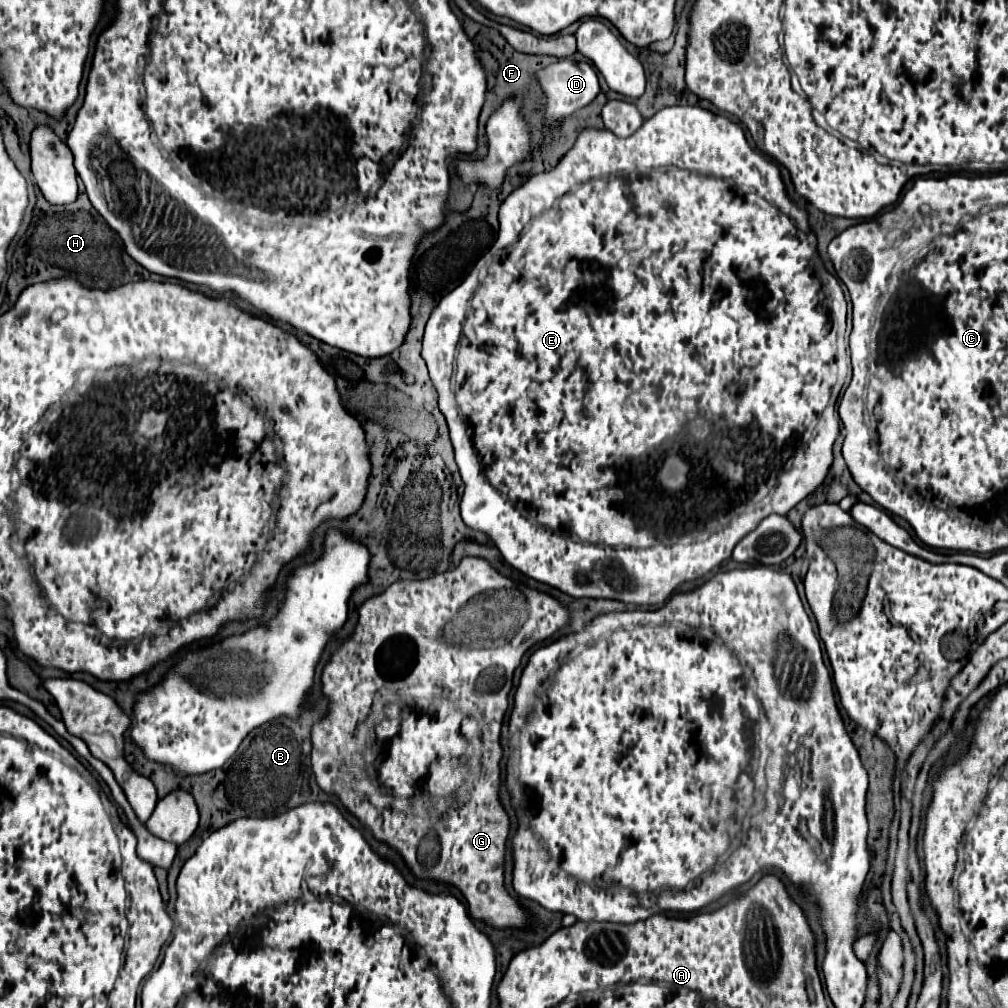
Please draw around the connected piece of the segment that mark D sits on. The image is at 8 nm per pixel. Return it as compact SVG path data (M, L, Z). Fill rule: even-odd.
M570 58L558 60L554 64L550 64L548 68L538 72L538 84L542 86L544 94L546 94L546 102L544 102L544 118L564 118L570 116L572 112L588 106L600 92L600 84L598 84L598 74L596 70L588 64L588 62L574 62Z

